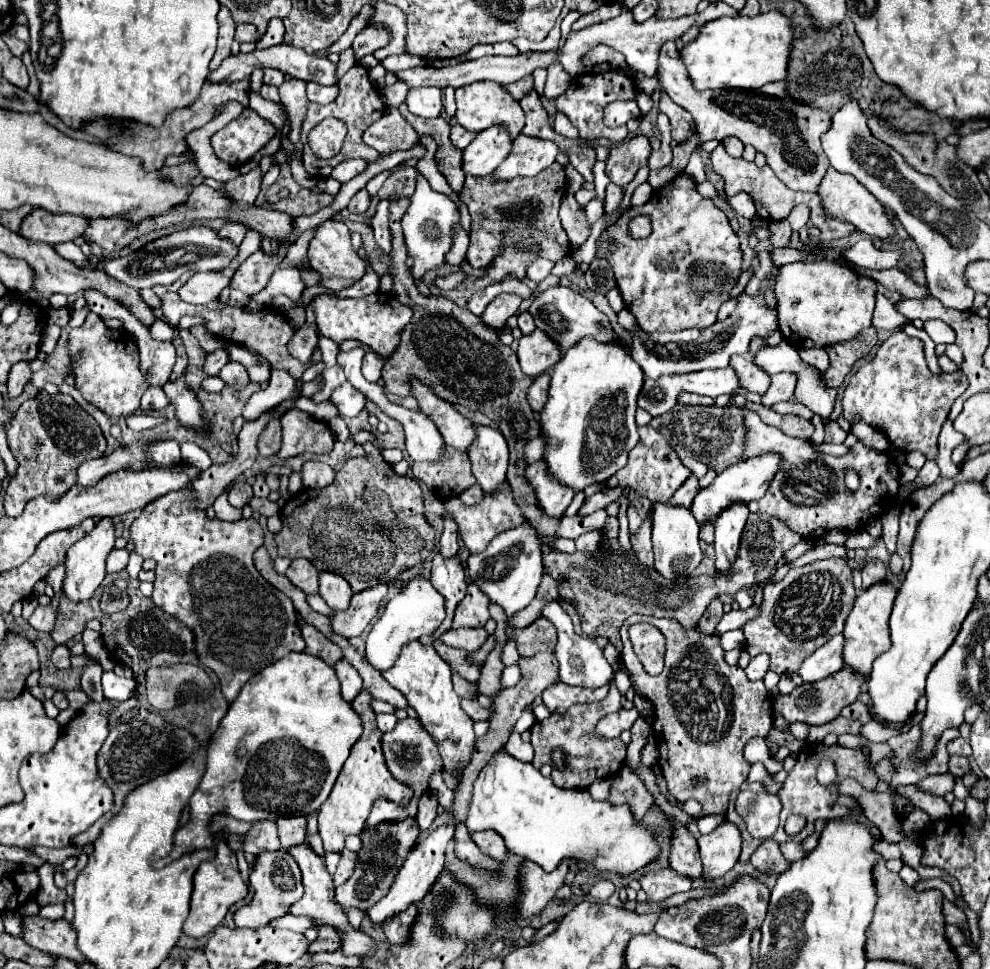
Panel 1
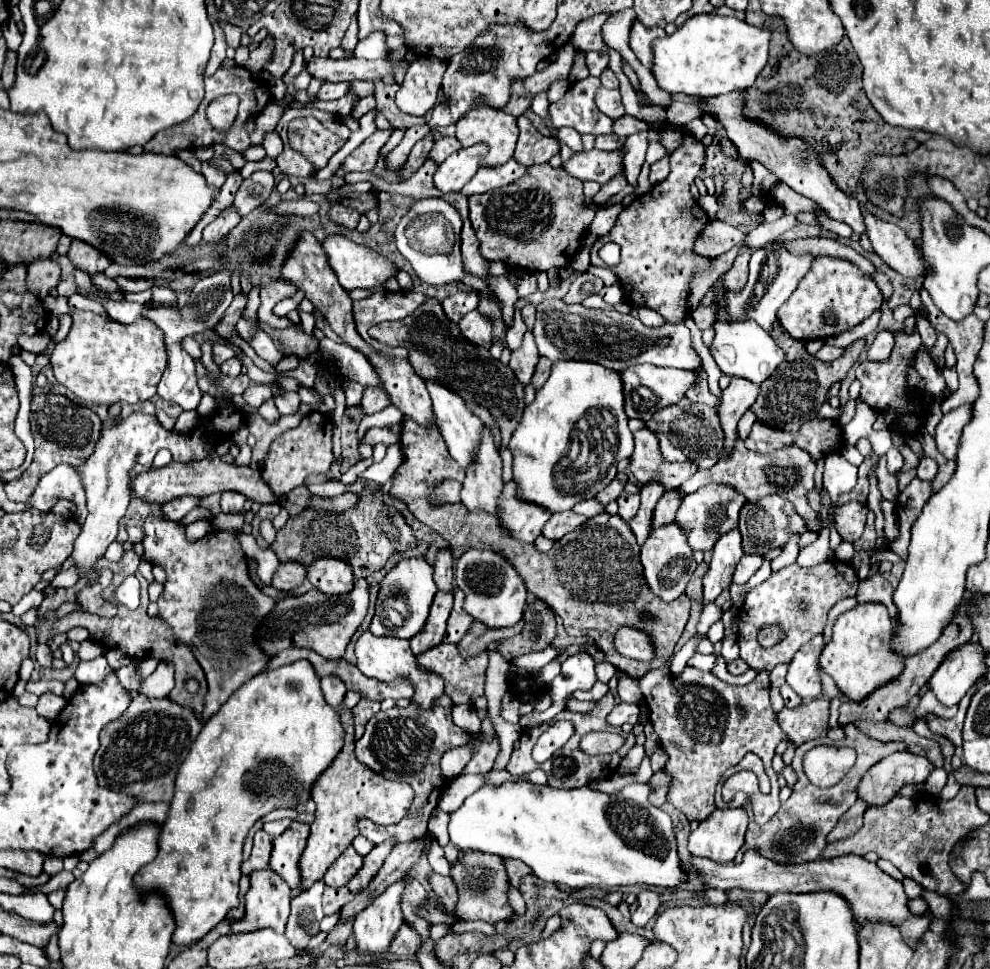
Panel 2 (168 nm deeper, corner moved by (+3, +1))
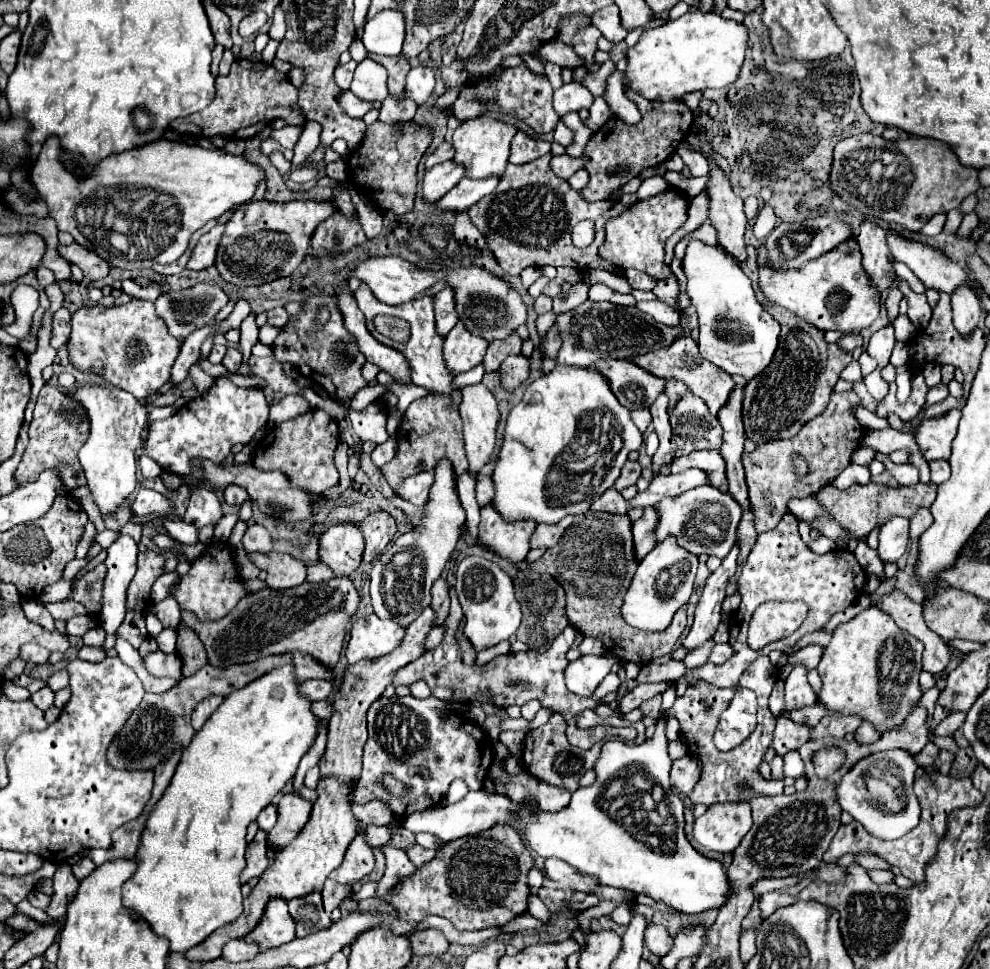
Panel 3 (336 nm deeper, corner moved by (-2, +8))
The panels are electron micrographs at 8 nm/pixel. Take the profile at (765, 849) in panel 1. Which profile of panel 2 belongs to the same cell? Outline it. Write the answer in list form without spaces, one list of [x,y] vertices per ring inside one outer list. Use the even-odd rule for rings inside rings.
[[[758,849],[746,851],[740,865],[728,863],[718,865],[704,857],[690,857],[692,869],[698,875],[698,869],[704,869],[706,863],[706,877],[700,877],[702,883],[708,889],[748,889],[748,891],[764,891],[764,893],[776,893],[776,891],[794,891],[794,893],[810,893],[810,891],[838,891],[842,897],[848,899],[848,903],[854,909],[856,923],[886,923],[896,929],[900,929],[906,945],[916,947],[918,941],[924,937],[926,929],[930,929],[932,915],[920,915],[916,917],[908,907],[908,897],[904,893],[904,887],[900,881],[886,875],[876,863],[866,861],[860,855],[842,855],[834,859],[820,859],[814,863],[778,863],[774,859],[764,857]]]

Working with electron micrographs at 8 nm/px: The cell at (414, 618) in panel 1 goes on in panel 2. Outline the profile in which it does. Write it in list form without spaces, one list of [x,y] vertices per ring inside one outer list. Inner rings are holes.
[[[422,557],[402,559],[380,581],[380,593],[376,601],[376,613],[370,623],[370,633],[376,637],[388,637],[396,635],[398,631],[398,639],[412,639],[426,625],[434,595],[436,595],[436,583],[432,579],[432,565],[428,565],[426,559]]]

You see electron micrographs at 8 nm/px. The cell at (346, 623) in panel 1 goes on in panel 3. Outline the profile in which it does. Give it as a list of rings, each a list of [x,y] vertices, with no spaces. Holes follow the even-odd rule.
[[[337,576],[329,582],[305,582],[289,590],[263,588],[247,594],[221,620],[203,622],[193,612],[181,610],[179,628],[191,628],[205,646],[209,666],[247,664],[263,656],[301,652],[333,668],[339,660],[349,618],[355,614],[359,596],[349,578]]]

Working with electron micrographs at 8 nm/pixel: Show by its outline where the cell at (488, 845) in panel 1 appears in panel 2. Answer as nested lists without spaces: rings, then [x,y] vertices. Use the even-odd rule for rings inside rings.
[[[504,859],[504,865],[506,865],[506,873],[508,873],[508,879],[510,883],[518,883],[522,875],[530,873],[530,869],[522,863],[522,861],[516,861],[516,859]]]

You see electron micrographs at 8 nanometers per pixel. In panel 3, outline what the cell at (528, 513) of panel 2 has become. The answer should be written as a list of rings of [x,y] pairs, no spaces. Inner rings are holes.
[[[485,506],[479,522],[479,544],[507,562],[519,562],[525,560],[529,552],[527,540],[533,530],[535,526],[531,522],[503,524],[503,518],[493,510],[493,506]]]

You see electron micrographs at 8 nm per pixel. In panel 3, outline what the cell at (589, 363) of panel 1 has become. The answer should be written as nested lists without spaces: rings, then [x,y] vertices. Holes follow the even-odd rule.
[[[557,364],[553,372],[527,386],[523,400],[507,416],[503,444],[491,476],[495,486],[491,504],[505,522],[533,520],[535,524],[557,524],[567,514],[583,514],[593,500],[615,484],[629,452],[639,450],[641,442],[643,436],[629,418],[629,410],[615,400],[599,372]]]

